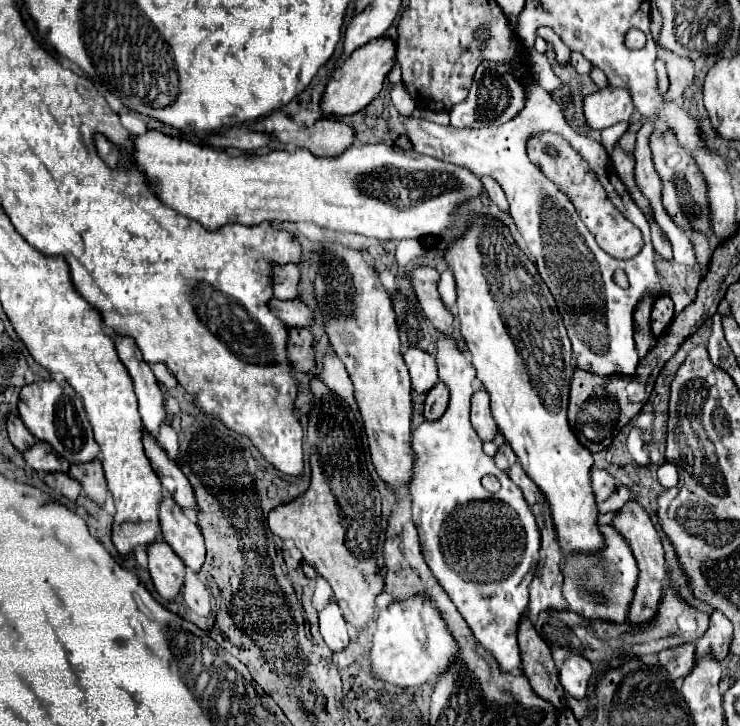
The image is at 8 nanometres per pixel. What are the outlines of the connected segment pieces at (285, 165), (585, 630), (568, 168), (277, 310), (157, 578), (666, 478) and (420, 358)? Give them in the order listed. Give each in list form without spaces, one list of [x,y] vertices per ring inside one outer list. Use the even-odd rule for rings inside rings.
[[[149,130],[147,134],[135,138],[133,160],[149,176],[149,180],[157,178],[157,184],[151,184],[163,202],[169,202],[169,206],[177,212],[201,222],[207,230],[219,230],[221,226],[233,222],[253,226],[269,220],[313,222],[329,230],[357,232],[377,240],[421,238],[439,234],[453,226],[455,208],[485,192],[481,178],[463,166],[387,144],[353,144],[335,158],[321,158],[305,148],[297,148],[295,152],[271,150],[265,156],[233,158],[223,150],[199,146],[183,138],[173,138],[163,132]]]
[[[671,582],[663,588],[663,596],[661,596],[659,606],[661,608],[657,610],[653,620],[647,622],[645,626],[631,626],[629,620],[625,620],[623,628],[621,628],[621,624],[613,624],[611,630],[605,628],[605,630],[597,632],[597,628],[593,628],[593,624],[589,624],[589,620],[585,620],[585,616],[579,616],[571,610],[545,610],[537,616],[535,628],[537,628],[539,636],[551,648],[565,648],[565,650],[581,654],[593,662],[607,662],[609,658],[617,658],[617,654],[623,652],[629,656],[635,654],[635,657],[639,657],[644,664],[652,666],[657,663],[657,655],[663,648],[673,648],[677,644],[695,642],[709,628],[709,614],[699,612],[697,608],[691,608],[677,594],[677,590]]]
[[[541,132],[541,134],[535,134],[527,140],[527,154],[529,154],[529,160],[549,178],[553,180],[561,192],[565,192],[571,202],[575,204],[581,220],[585,222],[585,226],[589,228],[589,232],[595,236],[597,244],[611,256],[615,258],[633,258],[641,248],[643,248],[643,236],[641,236],[641,230],[637,226],[633,226],[615,206],[613,202],[607,198],[607,192],[605,188],[601,186],[601,182],[597,180],[595,172],[589,168],[589,164],[585,160],[581,160],[581,154],[575,152],[571,148],[571,144],[559,136],[559,134],[553,134],[553,132]],[[545,146],[555,146],[559,156],[551,158],[547,152],[545,152]]]
[[[273,298],[271,300],[271,310],[279,320],[283,320],[291,328],[307,328],[307,326],[311,326],[315,322],[313,310],[301,300],[283,302],[283,300]]]
[[[163,540],[153,544],[153,548],[147,548],[147,554],[149,574],[157,594],[163,600],[173,602],[179,596],[185,582],[185,564],[181,564],[179,556]]]
[[[663,462],[663,464],[659,466],[659,470],[657,470],[657,482],[659,482],[663,488],[673,488],[673,486],[677,486],[677,482],[679,482],[679,472],[677,472],[677,468],[675,468],[673,464],[669,464],[669,462]]]
[[[409,348],[405,354],[405,364],[411,372],[411,382],[413,382],[413,390],[423,394],[429,392],[437,382],[437,366],[435,366],[435,358],[421,350],[421,348]]]

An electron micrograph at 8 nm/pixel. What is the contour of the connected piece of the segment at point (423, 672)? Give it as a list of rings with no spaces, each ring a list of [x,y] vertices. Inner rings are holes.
[[[425,594],[411,596],[401,602],[391,602],[377,616],[377,628],[373,634],[373,648],[369,652],[369,664],[373,672],[395,686],[411,688],[423,684],[435,684],[441,672],[453,662],[457,654],[457,644],[453,636],[447,634],[443,622],[441,628],[433,626],[431,618],[439,618],[437,610],[429,604]]]

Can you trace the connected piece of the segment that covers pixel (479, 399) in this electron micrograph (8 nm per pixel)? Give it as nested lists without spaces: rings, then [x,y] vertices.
[[[479,390],[473,394],[471,400],[471,422],[475,432],[481,436],[483,442],[493,442],[497,436],[497,424],[489,410],[489,394],[485,390]]]

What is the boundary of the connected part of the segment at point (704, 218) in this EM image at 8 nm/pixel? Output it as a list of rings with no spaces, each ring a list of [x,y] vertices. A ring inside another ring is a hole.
[[[653,132],[649,136],[649,146],[653,152],[653,164],[657,174],[663,180],[663,206],[667,208],[669,216],[685,230],[697,228],[699,232],[709,234],[711,224],[709,224],[709,208],[707,208],[707,184],[689,152],[681,148],[679,144],[665,142],[665,136],[661,132]]]

